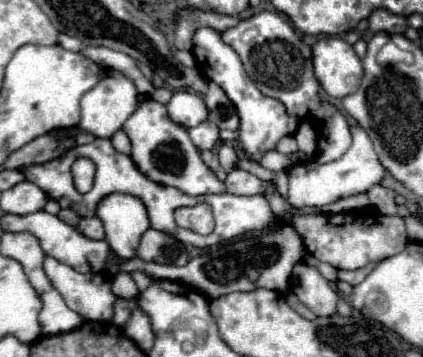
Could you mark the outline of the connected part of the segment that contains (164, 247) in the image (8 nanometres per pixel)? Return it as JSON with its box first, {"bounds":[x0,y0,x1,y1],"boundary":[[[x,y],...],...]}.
{"bounds":[137,228,187,266],"boundary":[[[149,228],[137,246],[137,258],[147,262],[159,262],[159,264],[175,264],[185,266],[187,264],[187,252],[185,244],[175,240],[173,236]]]}

